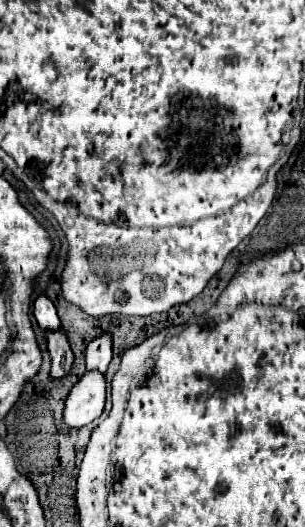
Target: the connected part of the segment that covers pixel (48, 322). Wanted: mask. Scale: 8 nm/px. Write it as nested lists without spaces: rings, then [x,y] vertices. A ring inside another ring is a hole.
[[[45,295],[37,297],[37,301],[35,301],[35,319],[43,331],[59,331],[61,329],[61,321],[57,317],[55,305]]]

